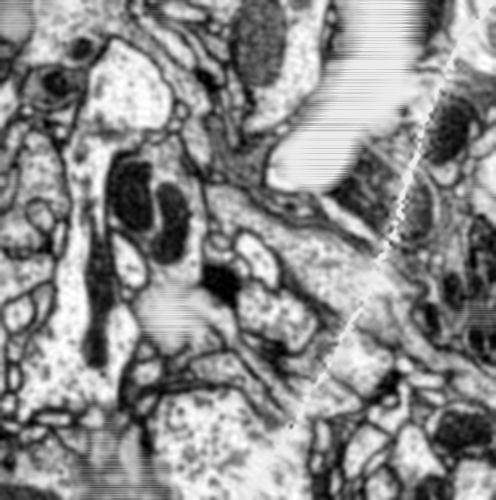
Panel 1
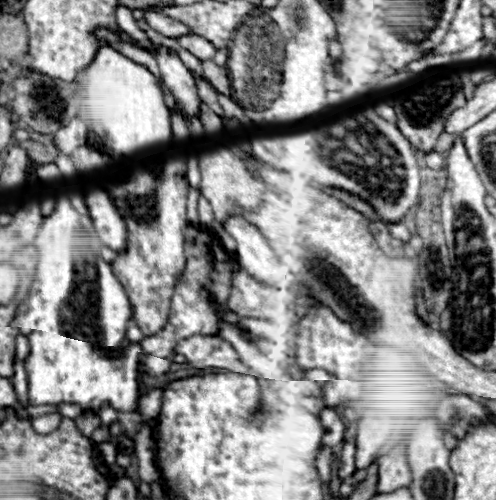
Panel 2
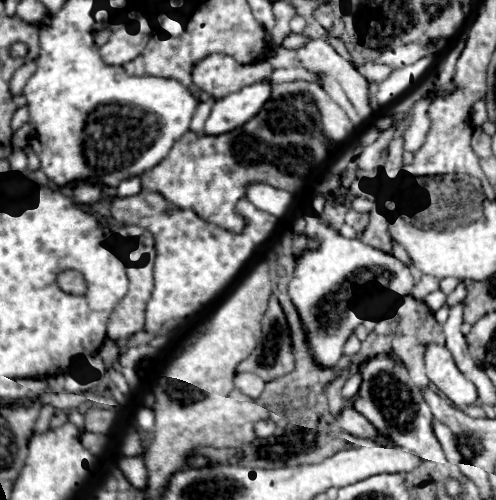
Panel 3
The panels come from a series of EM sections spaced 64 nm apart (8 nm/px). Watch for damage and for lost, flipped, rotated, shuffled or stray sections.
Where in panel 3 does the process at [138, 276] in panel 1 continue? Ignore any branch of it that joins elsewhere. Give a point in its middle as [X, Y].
[231, 112]

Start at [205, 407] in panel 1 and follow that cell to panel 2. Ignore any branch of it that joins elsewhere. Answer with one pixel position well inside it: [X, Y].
[250, 476]

